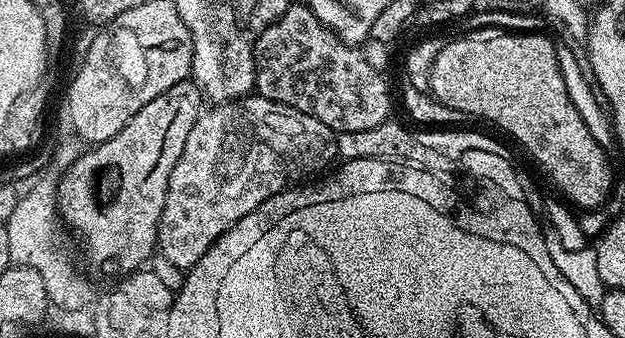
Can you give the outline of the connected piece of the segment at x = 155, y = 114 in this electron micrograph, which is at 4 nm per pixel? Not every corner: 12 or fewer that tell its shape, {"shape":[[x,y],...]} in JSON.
{"shape":[[194,80],[145,103],[57,181],[97,272],[156,252],[169,175],[204,109]]}

